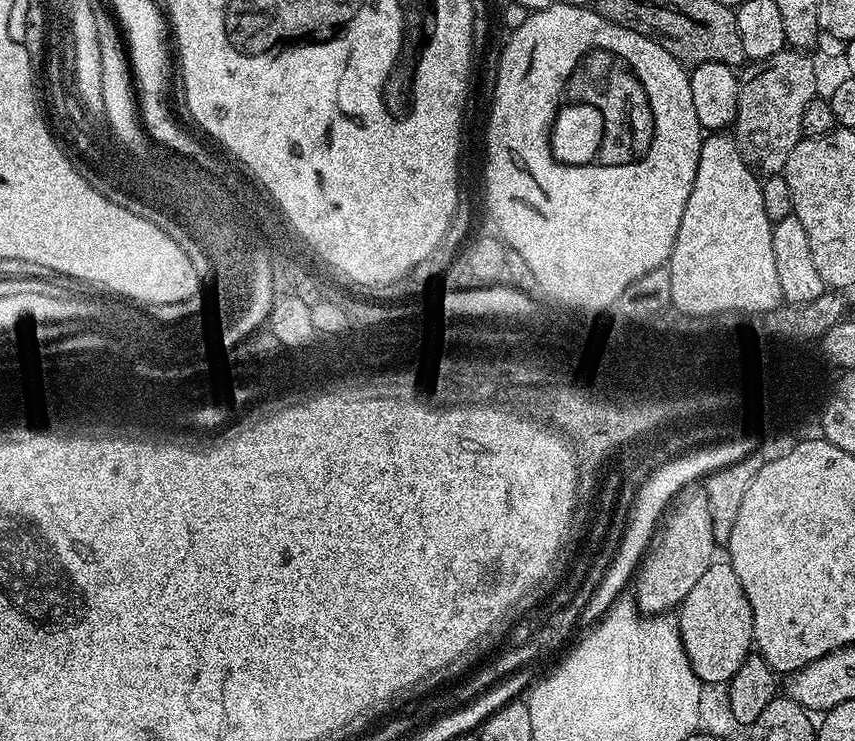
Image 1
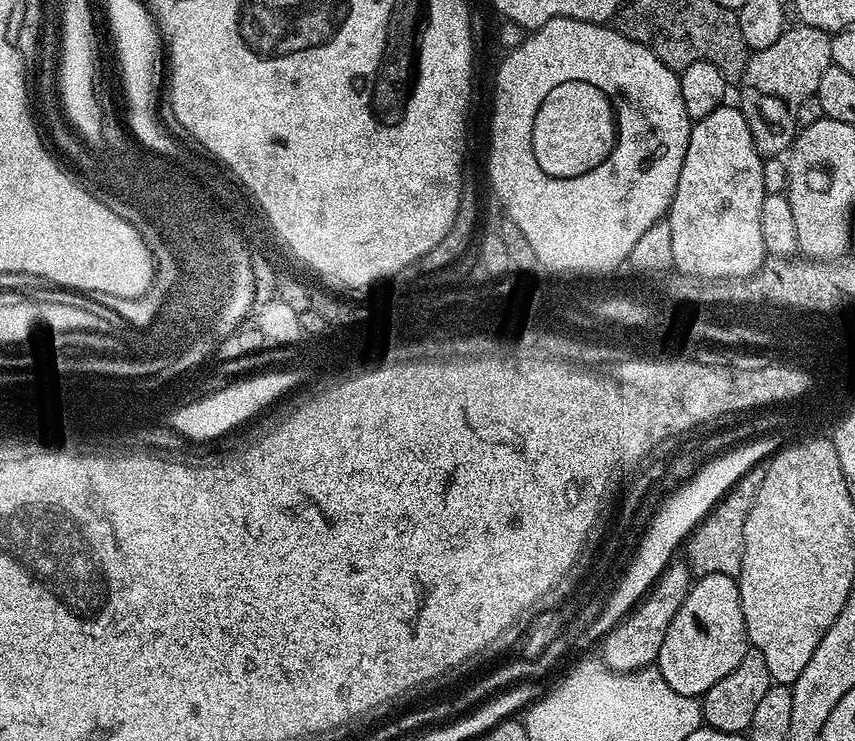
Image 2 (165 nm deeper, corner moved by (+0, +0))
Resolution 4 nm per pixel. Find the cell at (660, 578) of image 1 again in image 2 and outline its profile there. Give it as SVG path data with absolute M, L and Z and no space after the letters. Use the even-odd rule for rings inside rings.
M687 563L669 564L656 579L656 583L649 588L643 600L627 616L623 616L604 637L604 667L611 668L614 672L637 672L639 668L655 665L658 650L662 650L662 642L666 639L666 630L670 630L670 622L674 622L678 606L686 602L686 594L692 589L693 583L694 573Z

